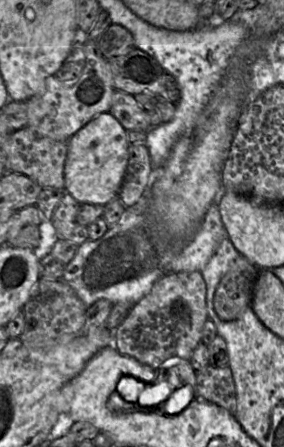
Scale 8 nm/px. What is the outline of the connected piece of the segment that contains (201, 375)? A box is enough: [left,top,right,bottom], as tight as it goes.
[196,365,236,417]

